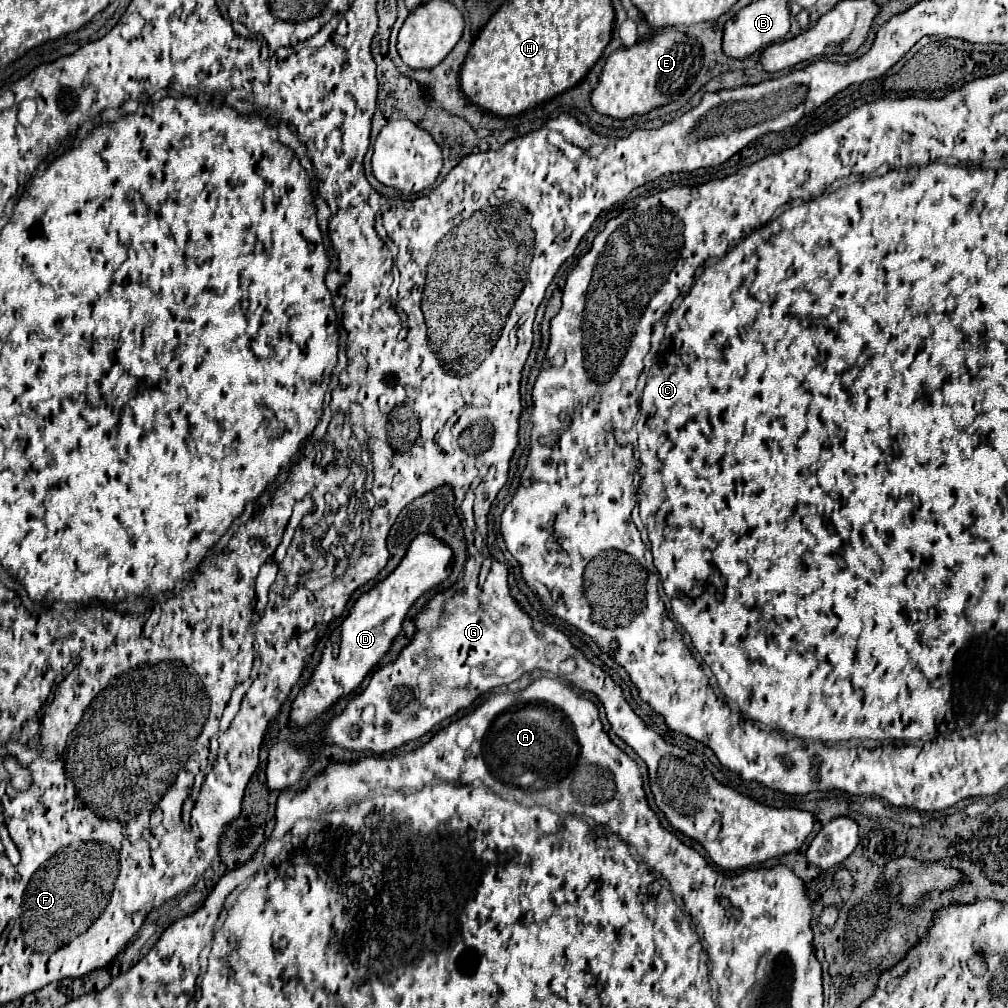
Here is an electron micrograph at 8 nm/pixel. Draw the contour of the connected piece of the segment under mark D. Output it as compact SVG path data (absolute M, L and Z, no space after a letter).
M419 534L407 548L405 558L401 564L375 588L365 592L351 608L349 616L343 620L343 624L335 630L335 634L341 638L341 644L337 652L333 652L331 642L327 644L323 658L319 666L313 672L311 682L299 692L297 700L293 702L291 710L291 724L305 726L319 714L323 714L337 698L347 696L353 692L363 678L373 670L381 658L391 648L393 640L401 634L403 622L407 618L407 612L413 608L413 604L431 588L443 584L451 574L451 560L453 552L449 544L445 544L441 538L433 534Z

